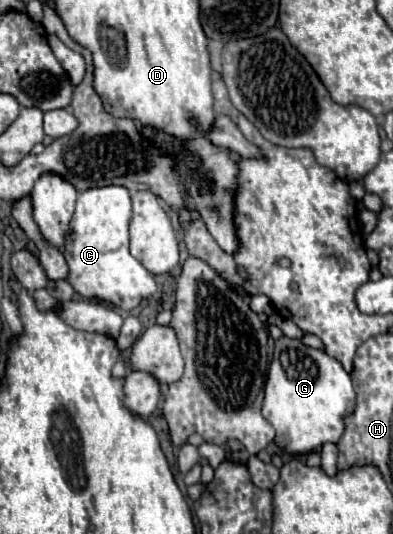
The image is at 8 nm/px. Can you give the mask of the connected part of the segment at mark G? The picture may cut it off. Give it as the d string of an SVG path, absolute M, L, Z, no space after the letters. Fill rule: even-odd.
M281 336L275 340L273 360L265 382L263 416L275 428L275 444L291 454L309 454L325 442L339 442L345 430L345 416L355 408L351 376L339 360L305 346L301 340Z

